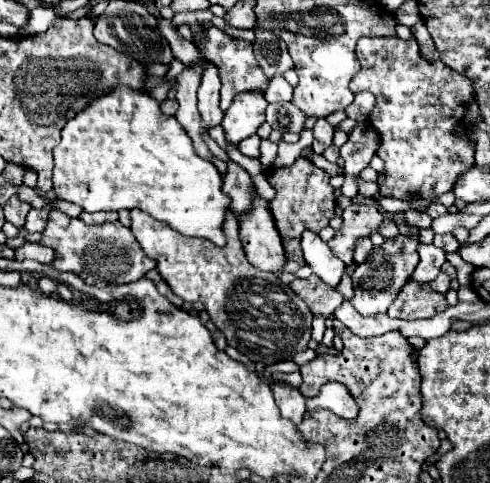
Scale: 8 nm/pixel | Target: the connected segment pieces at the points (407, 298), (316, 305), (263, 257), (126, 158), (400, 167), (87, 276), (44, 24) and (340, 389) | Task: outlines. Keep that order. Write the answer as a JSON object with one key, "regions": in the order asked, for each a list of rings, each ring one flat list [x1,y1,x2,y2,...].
{"regions":[[[410,278,402,286,394,304,388,308,388,316,402,320,420,320,420,318,432,318,446,308,448,302,444,294,432,290,428,284,418,284,416,280]],[[312,274,306,280,296,278,290,284,290,288,308,304,308,308,314,316,332,318,334,310,344,302,344,296,334,286,324,284,316,274]],[[256,196,250,214,238,220,240,220,242,246,248,260,258,270,266,270,274,274,284,272,286,252,282,248,280,234,272,222,272,214,268,212,268,202]],[[116,86,114,90,106,92,104,96,94,98,82,112,78,112,72,120,66,122,66,126,62,128,62,140,60,144,54,148,54,190,56,190,56,198,58,200,66,200,72,204,78,204,84,212,108,212,108,210,132,210,132,208,140,208,144,212,148,212,152,218,156,220,164,220,168,222,174,230,178,230,184,236,196,236,196,238,208,238,212,240,216,246,224,246,226,240,222,236,222,220,224,220,224,212,230,208,228,204,228,196,222,192,222,176,216,170,216,166,212,162,206,162,202,158,196,156,192,142,188,140,188,134,180,128,178,120,174,116,166,116,160,110,160,102,156,98,152,98,148,92,144,90,132,90,128,86]],[[360,38,356,46,356,56,360,60,360,72,350,80,350,90,370,90,376,96,376,106,370,116,370,124,380,134,380,148,378,156,386,164,386,178,380,184,380,194,402,200,404,196,416,192,422,200,434,202,440,194,450,192,456,176,468,170,474,162,474,146,470,144,468,136,460,136,458,130,464,126,462,118,466,112,468,102,474,100,472,84,468,78,452,72,442,62,426,62,420,56,418,43,400,38]],[[52,210,48,216,46,230,42,232,40,244,54,248,56,252,56,258,52,262,54,268,64,272,74,270,90,284,134,282,156,266,154,260,144,254,132,230,122,226,120,222,112,222,104,226,86,226,80,218,68,218,66,214]],[[38,6,38,8,30,10,30,18,28,18,28,22,20,28,20,32,26,34,26,36,46,32,58,18,60,18,60,16,58,16,52,8,48,8,48,6]],[[338,382,326,384,326,392,320,392,316,398,306,398,306,410,320,410,320,408,326,408,346,420,356,418,356,404,348,394,348,390]]]}

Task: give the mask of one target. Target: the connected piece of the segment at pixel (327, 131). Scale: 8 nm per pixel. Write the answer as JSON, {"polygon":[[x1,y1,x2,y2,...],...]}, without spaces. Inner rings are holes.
{"polygon":[[320,118,314,124,314,144,312,144,312,150,316,154,322,154,332,144,332,134,334,134,334,128,324,118]]}

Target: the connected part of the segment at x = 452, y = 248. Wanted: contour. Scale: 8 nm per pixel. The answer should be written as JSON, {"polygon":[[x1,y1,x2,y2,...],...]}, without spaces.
{"polygon":[[436,234,434,236,434,246,446,250,446,252,456,252,460,248,460,242,452,234]]}

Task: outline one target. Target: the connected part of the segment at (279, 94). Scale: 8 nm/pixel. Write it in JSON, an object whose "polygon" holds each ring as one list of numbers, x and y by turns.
{"polygon":[[272,76,268,92,264,94,268,102,284,102,292,100,292,86,284,80,284,76]]}

